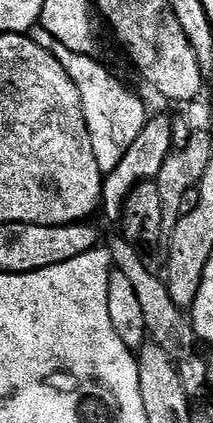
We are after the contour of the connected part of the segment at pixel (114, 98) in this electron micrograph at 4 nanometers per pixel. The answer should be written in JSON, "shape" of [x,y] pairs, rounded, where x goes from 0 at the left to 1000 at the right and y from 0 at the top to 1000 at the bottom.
{"shape":[[[183,61],[150,69],[146,83],[164,99],[183,99],[183,109],[202,109],[202,118],[239,118],[239,128],[258,128],[258,137],[277,137],[277,147],[296,156],[296,165],[315,165],[333,194],[352,194],[390,241],[408,307],[427,317],[427,355],[446,355],[446,383],[465,383],[479,402],[559,392],[559,374],[577,374],[577,364],[596,364],[615,336],[634,336],[634,326],[653,326],[653,307],[671,307],[681,296],[690,262],[681,265],[676,241],[634,220],[606,217],[601,203],[577,191],[545,189],[469,151],[469,139],[315,118],[315,109],[296,109],[296,99],[258,99],[258,90],[239,90],[239,80],[221,80],[221,71],[202,71]]]}

